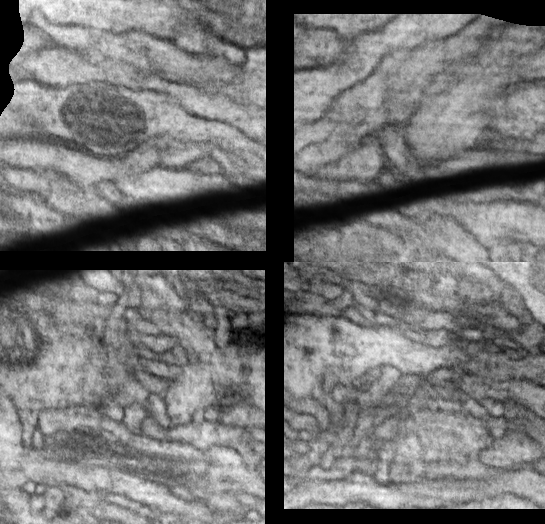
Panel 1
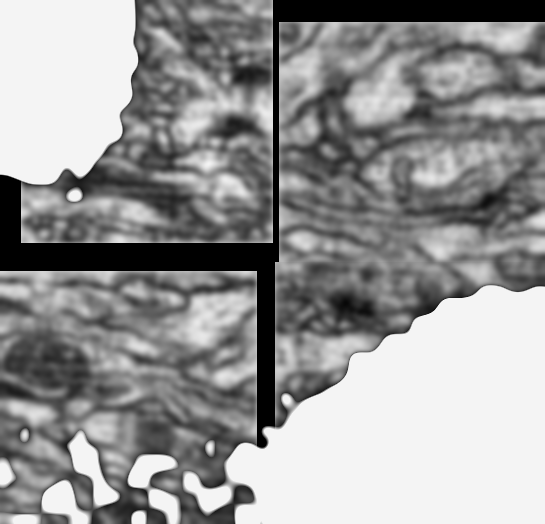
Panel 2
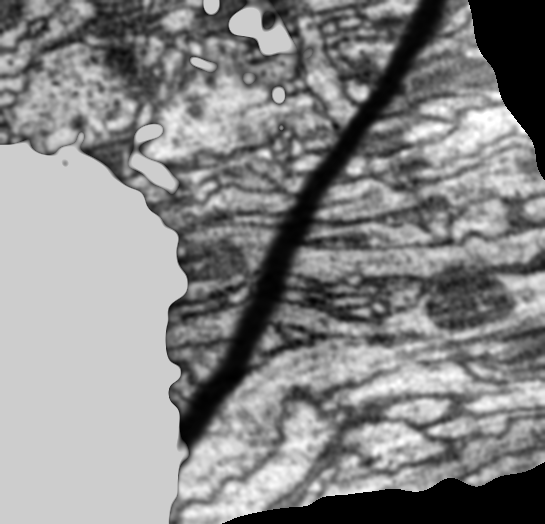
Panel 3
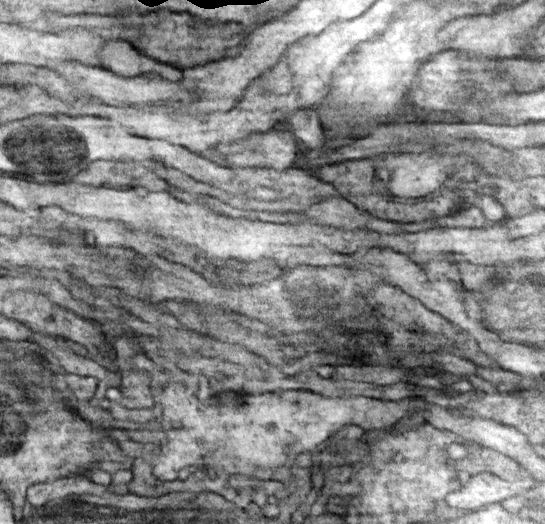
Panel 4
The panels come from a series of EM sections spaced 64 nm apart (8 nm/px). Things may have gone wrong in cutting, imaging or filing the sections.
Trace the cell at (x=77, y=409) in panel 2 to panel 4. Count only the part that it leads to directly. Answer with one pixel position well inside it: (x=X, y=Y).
(x=98, y=174)

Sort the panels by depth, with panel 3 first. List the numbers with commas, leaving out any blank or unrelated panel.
3, 4, 1, 2

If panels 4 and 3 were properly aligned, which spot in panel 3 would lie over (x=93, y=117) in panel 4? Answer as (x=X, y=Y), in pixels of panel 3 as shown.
(x=432, y=348)

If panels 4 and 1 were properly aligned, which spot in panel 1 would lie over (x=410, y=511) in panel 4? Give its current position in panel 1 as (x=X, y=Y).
(x=442, y=463)

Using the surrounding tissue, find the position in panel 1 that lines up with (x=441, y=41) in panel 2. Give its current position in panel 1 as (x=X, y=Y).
(x=506, y=75)

